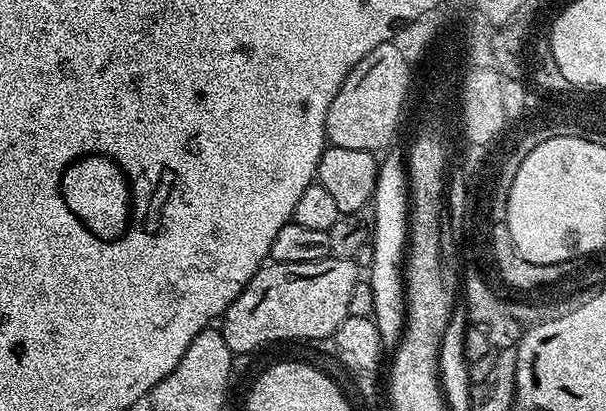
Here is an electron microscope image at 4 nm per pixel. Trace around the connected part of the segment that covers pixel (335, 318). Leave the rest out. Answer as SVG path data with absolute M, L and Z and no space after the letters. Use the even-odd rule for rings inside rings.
M330 256L322 259L318 263L278 263L272 261L264 264L255 275L250 279L250 283L246 283L246 287L238 295L238 299L234 299L234 303L230 303L230 307L224 312L222 318L222 332L226 343L230 347L230 351L234 355L240 353L252 353L259 345L264 345L267 341L320 341L323 337L331 338L335 334L336 329L348 318L348 308L350 307L350 294L354 291L358 280L358 270L355 260L346 257Z

